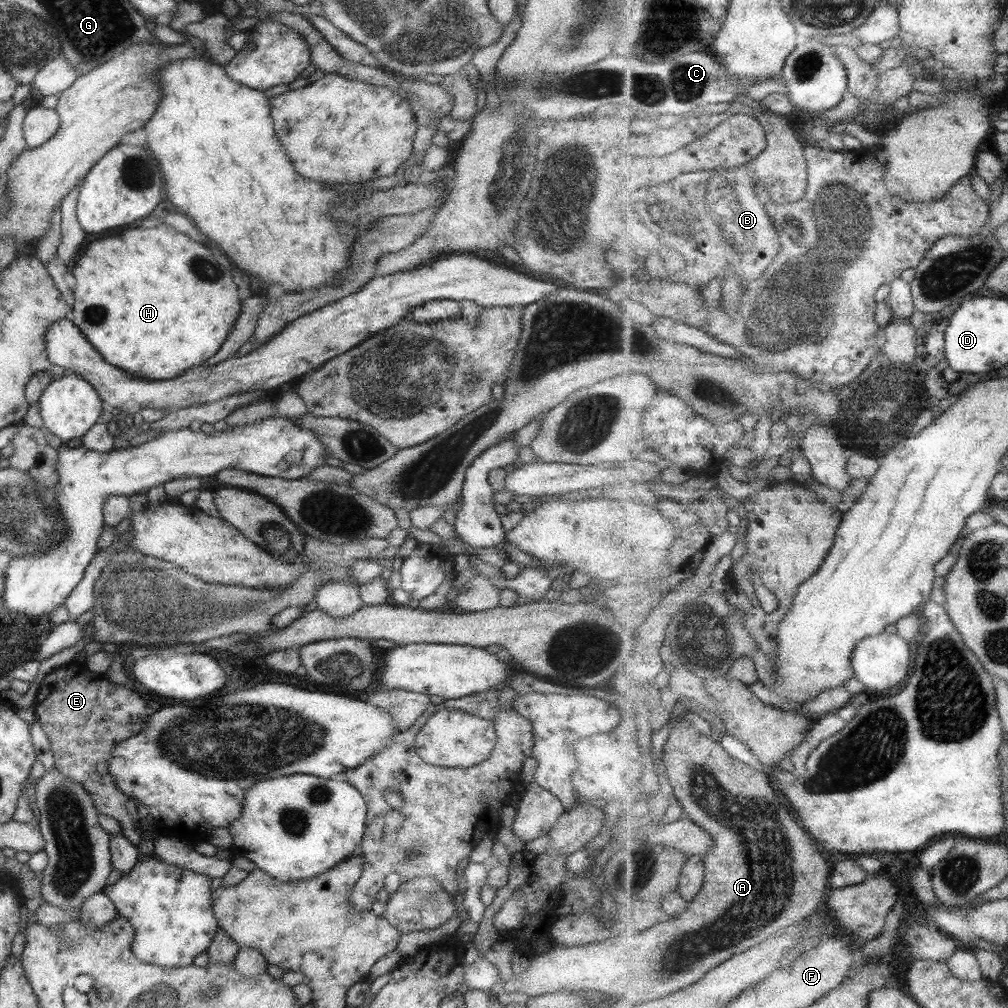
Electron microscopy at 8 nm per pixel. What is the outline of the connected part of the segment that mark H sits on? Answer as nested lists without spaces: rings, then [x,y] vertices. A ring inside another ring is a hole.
[[[159,224],[155,228],[147,228],[147,230],[125,230],[119,236],[111,236],[105,240],[97,240],[91,242],[83,256],[75,262],[75,310],[73,310],[73,321],[71,321],[81,332],[89,344],[103,357],[105,362],[112,364],[114,367],[127,371],[130,375],[141,377],[147,380],[169,380],[183,375],[187,369],[201,365],[204,360],[213,356],[221,344],[225,342],[227,335],[232,331],[235,321],[238,319],[241,310],[241,301],[237,297],[237,288],[231,280],[231,262],[217,250],[217,248],[205,248],[193,240],[189,240],[185,234],[175,232],[173,228]]]

